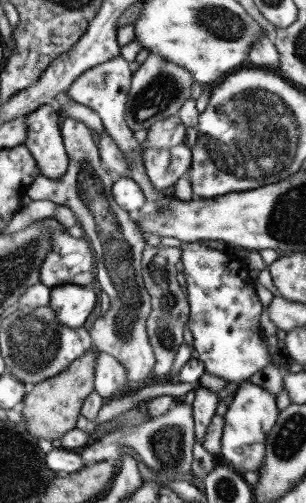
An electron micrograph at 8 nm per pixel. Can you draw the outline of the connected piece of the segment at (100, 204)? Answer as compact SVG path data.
M73 118L61 119L61 128L59 128L62 146L64 147L66 156L68 157L68 168L65 175L61 179L50 180L42 177L35 178L26 191L26 196L31 201L51 202L57 205L67 206L75 216L75 231L83 236L90 245L90 250L94 256L94 278L97 280L96 289L101 289L107 294L109 299L108 310L101 316L96 318L92 326L88 330L93 348L97 351L105 352L115 357L119 364L125 368L127 375L127 385L123 391L117 393L114 398L123 397L125 395L133 395L144 385L141 383L146 376L152 376L154 365L154 354L151 345L148 342L146 334L146 318L150 313L149 294L147 294L143 281L141 280L141 256L147 247L143 239L143 234L139 231L135 219L129 219L119 205L115 204L111 196L111 178L108 172L103 168L98 156L98 146L93 142L93 134L91 130L85 126L83 122L77 122Z

